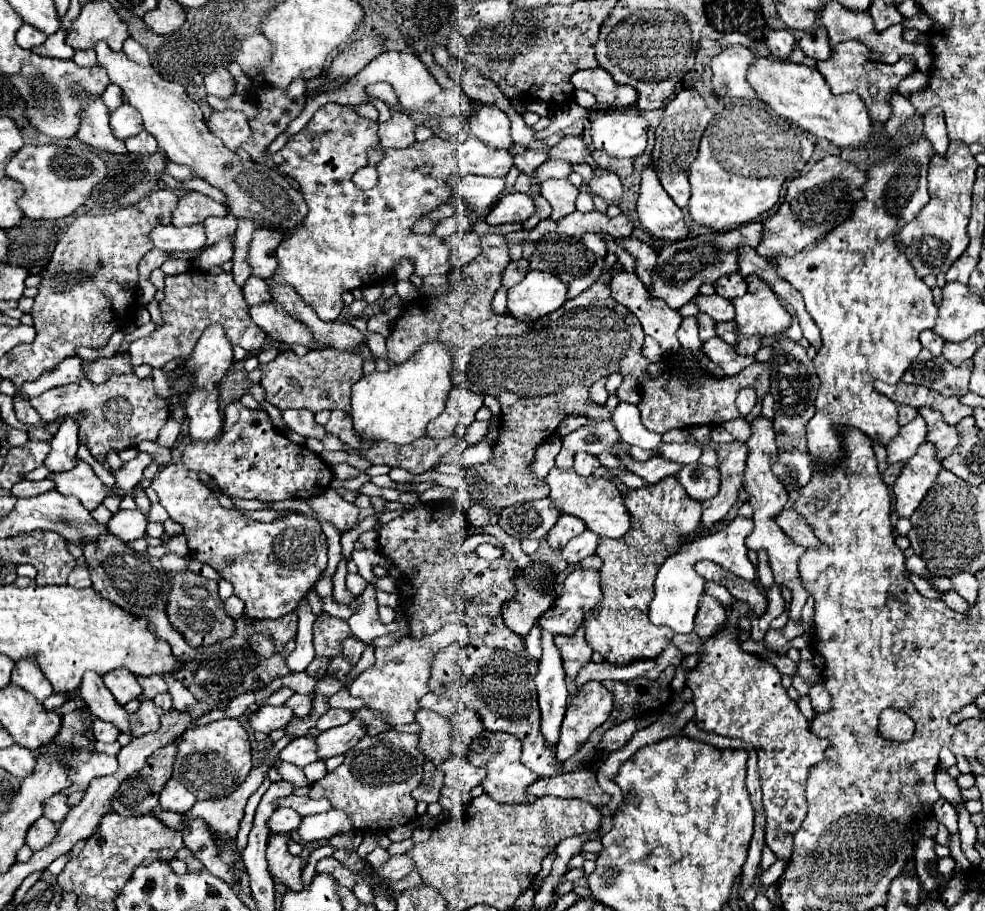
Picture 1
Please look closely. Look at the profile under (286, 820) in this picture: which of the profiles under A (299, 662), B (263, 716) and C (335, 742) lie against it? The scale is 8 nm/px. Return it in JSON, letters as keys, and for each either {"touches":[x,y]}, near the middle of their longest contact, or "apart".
{"A":"apart","B":"apart","C":"apart"}

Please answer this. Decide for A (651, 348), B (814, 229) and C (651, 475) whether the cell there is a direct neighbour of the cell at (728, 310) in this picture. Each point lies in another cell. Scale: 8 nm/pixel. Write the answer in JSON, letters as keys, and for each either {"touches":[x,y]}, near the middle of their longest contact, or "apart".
{"A":"apart","B":"apart","C":"apart"}

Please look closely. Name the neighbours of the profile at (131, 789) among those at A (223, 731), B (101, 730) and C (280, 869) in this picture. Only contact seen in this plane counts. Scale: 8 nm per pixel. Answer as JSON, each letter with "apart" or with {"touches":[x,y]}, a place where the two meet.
{"A":{"touches":[175,758]},"B":"apart","C":"apart"}

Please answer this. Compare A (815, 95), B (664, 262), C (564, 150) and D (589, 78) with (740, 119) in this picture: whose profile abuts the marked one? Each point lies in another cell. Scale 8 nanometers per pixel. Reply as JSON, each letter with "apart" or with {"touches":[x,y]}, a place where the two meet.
{"A":{"touches":[793,124]},"B":{"touches":[743,224]},"C":"apart","D":"apart"}

